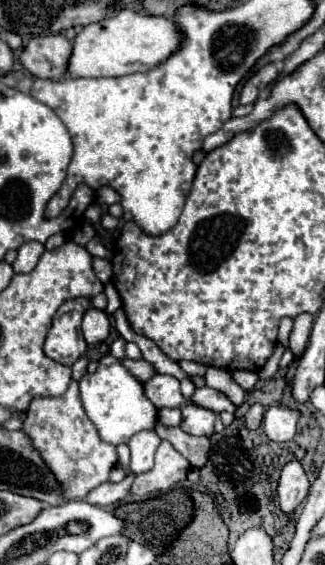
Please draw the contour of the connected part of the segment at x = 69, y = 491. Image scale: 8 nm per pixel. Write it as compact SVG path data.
M70 382L68 390L58 398L34 398L22 432L32 440L42 460L62 486L66 500L84 500L90 490L108 482L110 470L117 464L117 450L112 444L100 440L94 424L86 416L78 392L78 382Z

